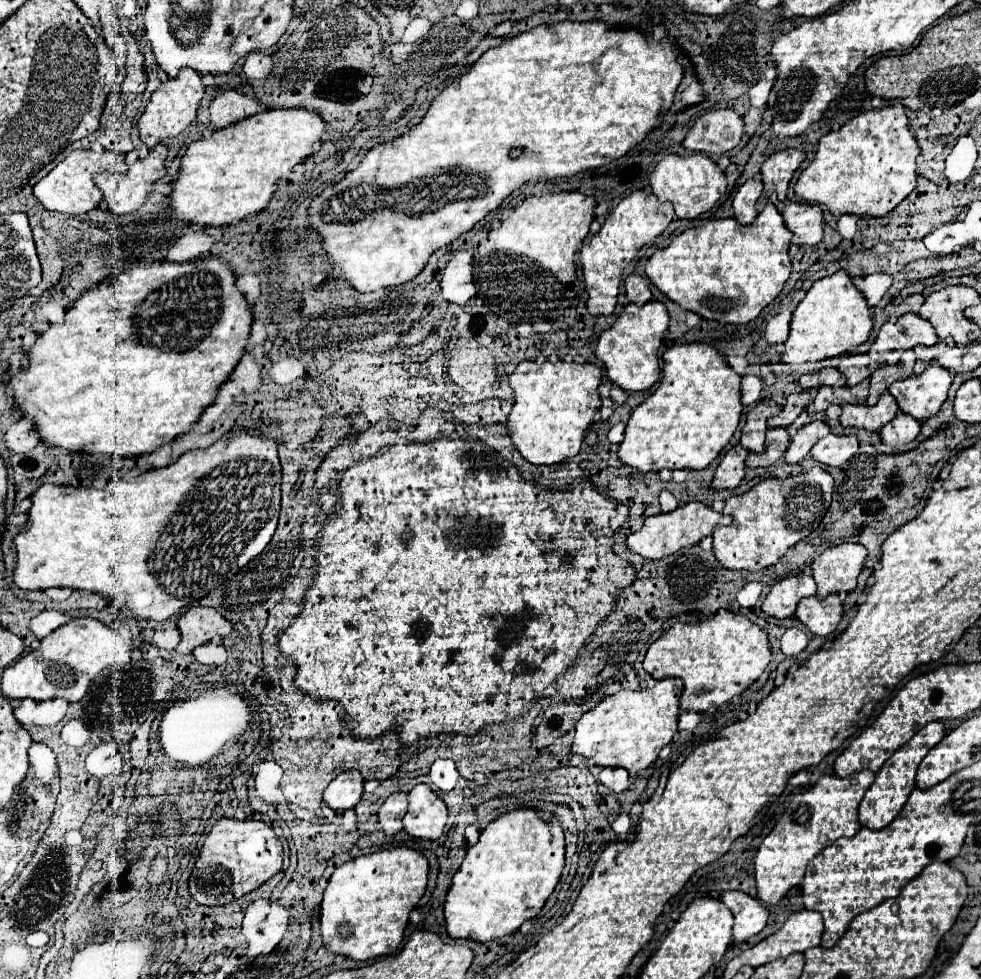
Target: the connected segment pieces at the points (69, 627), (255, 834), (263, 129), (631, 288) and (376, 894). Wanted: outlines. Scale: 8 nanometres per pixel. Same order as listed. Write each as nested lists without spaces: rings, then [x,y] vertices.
[[[73,619],[71,623],[55,629],[51,635],[41,639],[41,645],[29,655],[9,665],[1,677],[1,693],[7,699],[67,699],[69,703],[81,701],[87,693],[91,681],[105,669],[119,663],[119,659],[129,651],[129,645],[119,633],[105,627],[97,619]]]
[[[219,819],[207,833],[205,845],[189,879],[189,891],[199,905],[227,905],[261,887],[281,871],[281,865],[281,841],[267,823],[251,819]]]
[[[303,107],[265,109],[239,123],[215,131],[209,139],[199,139],[191,143],[187,147],[185,157],[181,159],[181,171],[173,181],[175,185],[171,193],[173,213],[187,223],[223,227],[263,211],[277,189],[277,181],[291,175],[295,165],[303,163],[313,155],[313,145],[321,141],[323,133],[325,133],[325,121],[313,111],[307,111]]]
[[[631,273],[627,279],[625,279],[625,291],[627,291],[627,297],[631,303],[635,305],[645,305],[653,299],[647,283],[643,281],[643,277],[639,277],[637,273]]]
[[[409,847],[361,855],[337,867],[321,903],[323,945],[331,953],[345,955],[353,961],[393,955],[403,941],[409,913],[417,907],[425,893],[427,875],[427,857]]]

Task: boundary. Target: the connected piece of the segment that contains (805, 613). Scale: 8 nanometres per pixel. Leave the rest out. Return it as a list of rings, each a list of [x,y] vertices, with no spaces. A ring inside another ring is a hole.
[[[829,595],[827,599],[817,597],[805,597],[799,601],[795,617],[813,633],[819,637],[827,637],[833,633],[841,621],[843,605],[839,595]]]

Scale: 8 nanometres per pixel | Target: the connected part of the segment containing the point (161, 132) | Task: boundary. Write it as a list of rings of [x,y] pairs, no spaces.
[[[181,69],[179,77],[169,79],[167,83],[161,83],[161,87],[151,95],[151,101],[147,103],[145,113],[139,117],[141,141],[147,145],[149,139],[163,143],[165,139],[177,137],[197,117],[197,109],[203,95],[205,95],[205,87],[201,83],[201,75],[193,69]]]

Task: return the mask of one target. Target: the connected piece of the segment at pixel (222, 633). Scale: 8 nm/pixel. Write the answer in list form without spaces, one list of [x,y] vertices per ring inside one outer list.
[[[189,607],[177,619],[177,627],[181,633],[181,643],[175,649],[177,653],[191,653],[195,647],[205,645],[215,637],[223,639],[233,631],[231,623],[211,607]]]

